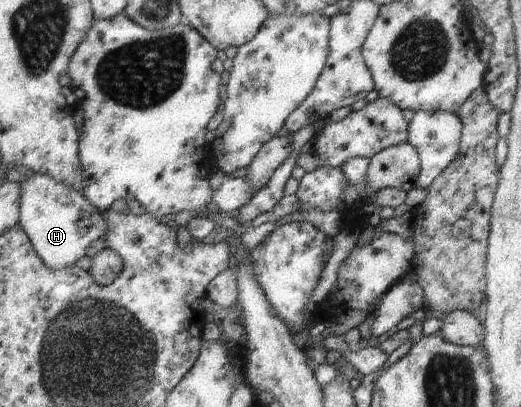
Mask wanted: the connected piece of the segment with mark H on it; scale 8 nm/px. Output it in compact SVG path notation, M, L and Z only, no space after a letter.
M38 173L23 183L20 224L33 241L36 253L53 270L76 265L88 255L91 244L108 231L104 214L86 196L48 174Z

